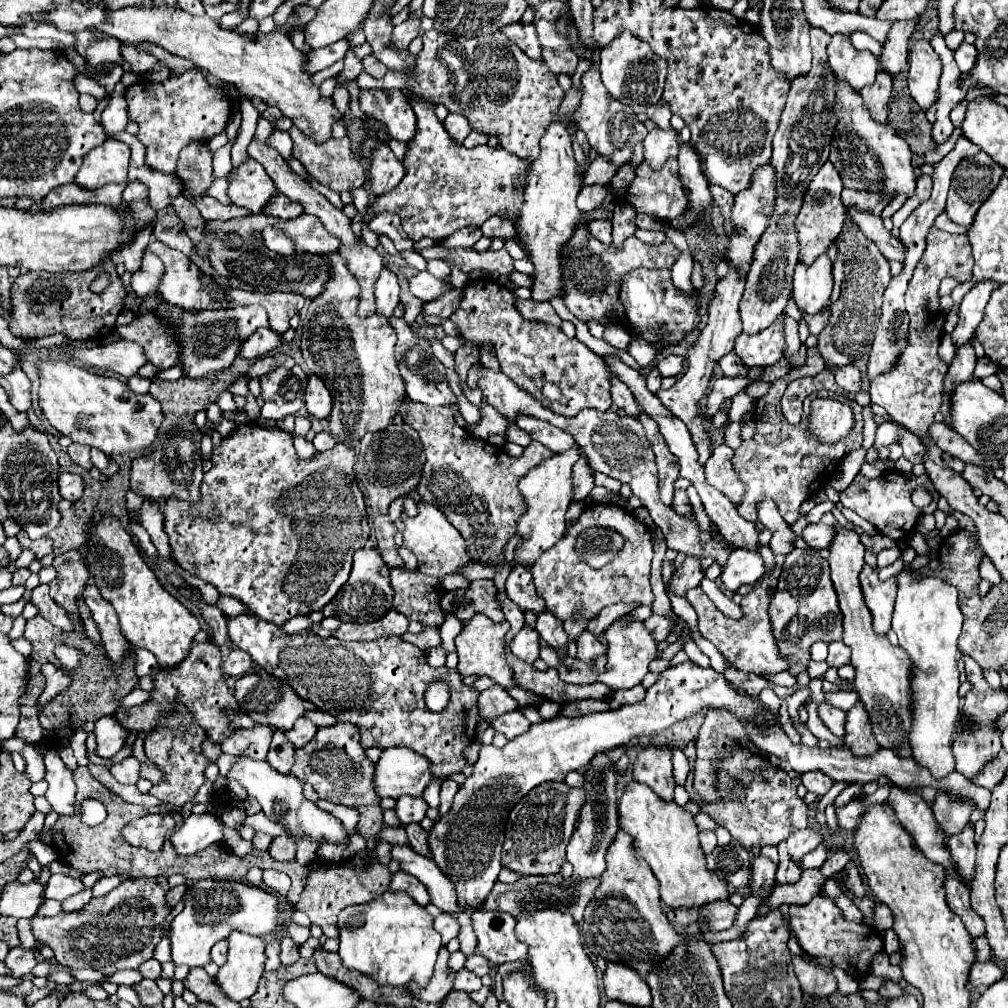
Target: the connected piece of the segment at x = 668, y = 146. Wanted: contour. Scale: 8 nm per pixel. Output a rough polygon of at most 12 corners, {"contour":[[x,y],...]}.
{"contour":[[655,126],[645,136],[645,162],[661,170],[679,154],[673,128]]}

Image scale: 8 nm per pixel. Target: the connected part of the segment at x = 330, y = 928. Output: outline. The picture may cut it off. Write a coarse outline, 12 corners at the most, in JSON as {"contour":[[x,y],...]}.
{"contour":[[325,864],[309,876],[297,910],[327,938],[337,914],[387,892],[391,872]]}

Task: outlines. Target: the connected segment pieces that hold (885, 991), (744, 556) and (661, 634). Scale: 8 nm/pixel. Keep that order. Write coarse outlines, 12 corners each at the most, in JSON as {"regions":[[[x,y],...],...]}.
{"regions":[[[885,980],[879,994],[885,1000],[905,996],[899,984]],[[733,548],[721,572],[727,590],[765,574],[759,554]],[[649,616],[643,624],[655,642],[667,640],[673,622]]]}

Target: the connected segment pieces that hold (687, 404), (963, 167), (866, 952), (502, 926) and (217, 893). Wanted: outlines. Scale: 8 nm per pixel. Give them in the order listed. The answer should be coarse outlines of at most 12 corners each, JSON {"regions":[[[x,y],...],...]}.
{"regions":[[[729,268],[707,304],[707,326],[685,372],[657,398],[687,424],[701,464],[711,456],[697,402],[715,362],[741,334],[745,276]],[[985,152],[961,160],[947,196],[951,222],[971,228],[1003,168]],[[821,894],[791,906],[805,954],[831,960],[855,980],[883,950],[879,930],[845,922]],[[505,912],[471,914],[477,954],[493,966],[527,958]],[[195,882],[171,960],[203,968],[233,930],[269,936],[285,912],[263,888]]]}

